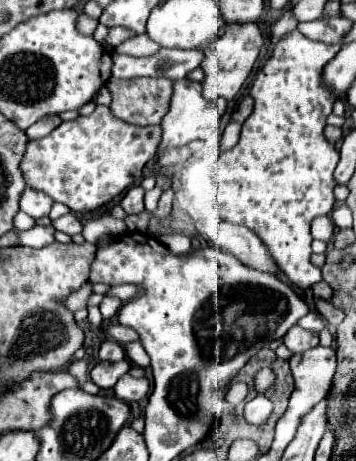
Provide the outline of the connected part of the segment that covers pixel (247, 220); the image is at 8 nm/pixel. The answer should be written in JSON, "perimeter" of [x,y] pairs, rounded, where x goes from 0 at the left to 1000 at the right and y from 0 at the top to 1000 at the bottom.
{"perimeter":[[[840,65],[806,69],[789,91],[778,91],[761,130],[716,165],[699,200],[716,221],[711,243],[683,265],[671,308],[643,330],[626,330],[643,334],[643,347],[621,347],[626,373],[649,382],[654,447],[666,447],[649,482],[716,499],[716,508],[744,525],[750,542],[801,590],[801,599],[817,603],[823,616],[851,625],[902,607],[902,586],[874,573],[874,482],[890,469],[919,469],[941,443],[935,408],[947,403],[947,395],[935,386],[935,369],[952,351],[952,325],[907,291],[916,243],[930,243],[941,213],[930,213],[930,195],[907,187],[907,143],[952,113],[952,104],[955,95],[874,91],[868,82],[851,82]]]}

